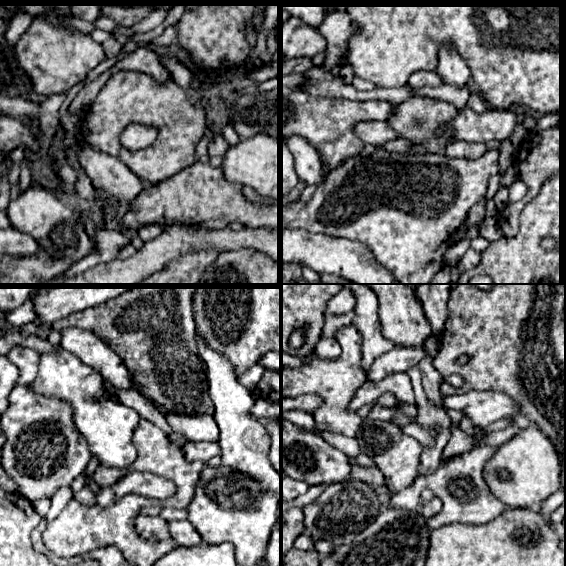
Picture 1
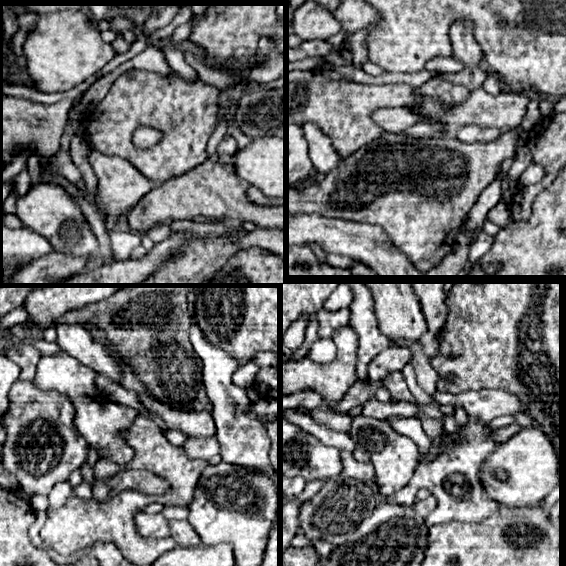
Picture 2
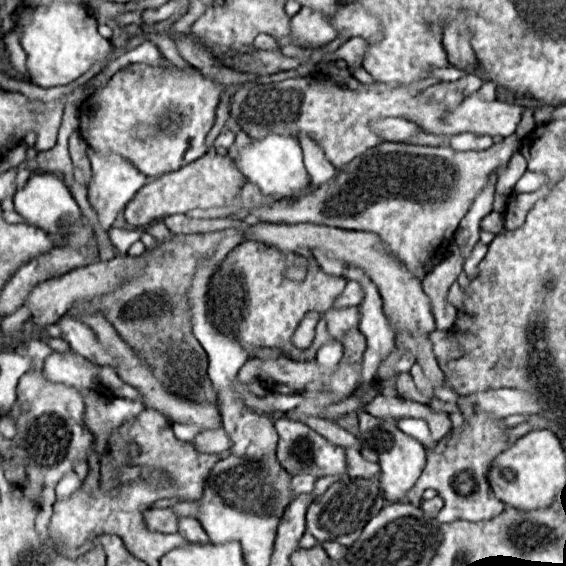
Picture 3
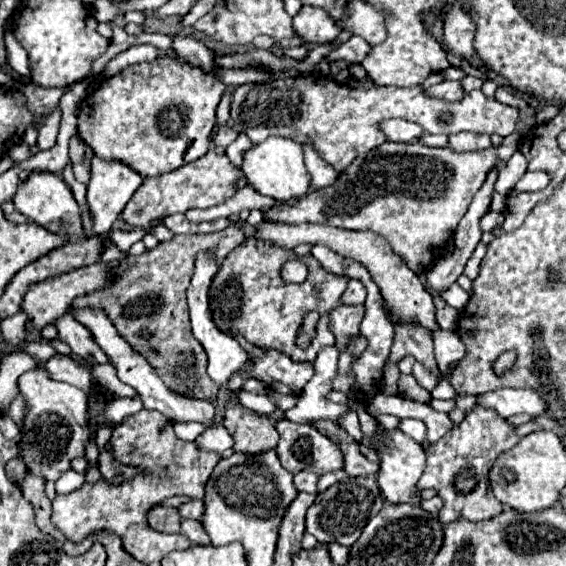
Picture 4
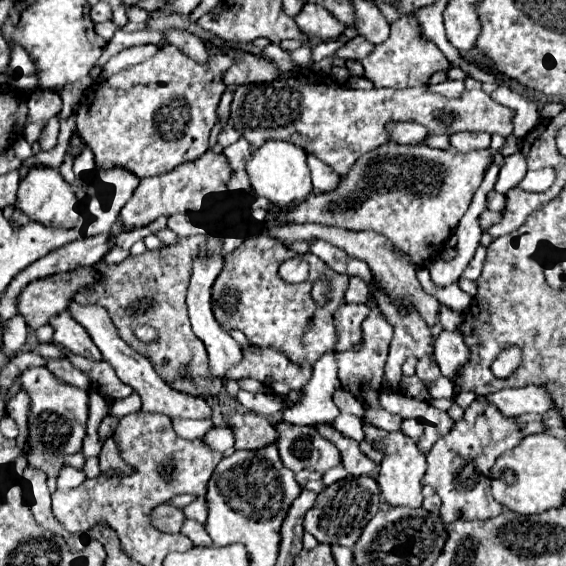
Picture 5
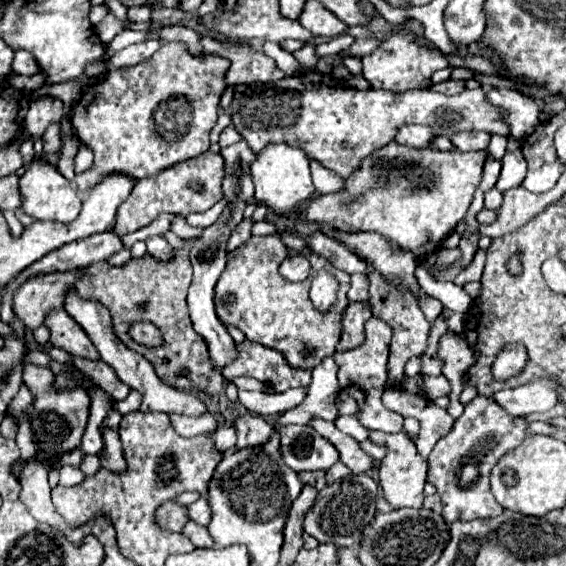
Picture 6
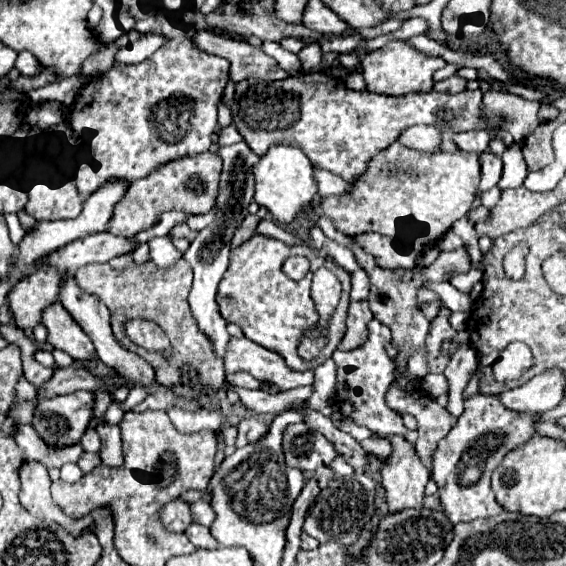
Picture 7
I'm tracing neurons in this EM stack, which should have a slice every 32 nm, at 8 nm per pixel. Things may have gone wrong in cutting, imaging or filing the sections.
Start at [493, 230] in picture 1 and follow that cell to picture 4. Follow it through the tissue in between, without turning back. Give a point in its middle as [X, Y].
[491, 221]

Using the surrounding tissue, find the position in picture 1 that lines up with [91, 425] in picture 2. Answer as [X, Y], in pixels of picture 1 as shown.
[94, 426]

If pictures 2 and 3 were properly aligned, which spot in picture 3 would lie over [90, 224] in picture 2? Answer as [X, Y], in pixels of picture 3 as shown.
[88, 219]

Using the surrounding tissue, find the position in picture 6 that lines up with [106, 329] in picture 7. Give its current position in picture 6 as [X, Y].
[106, 329]

